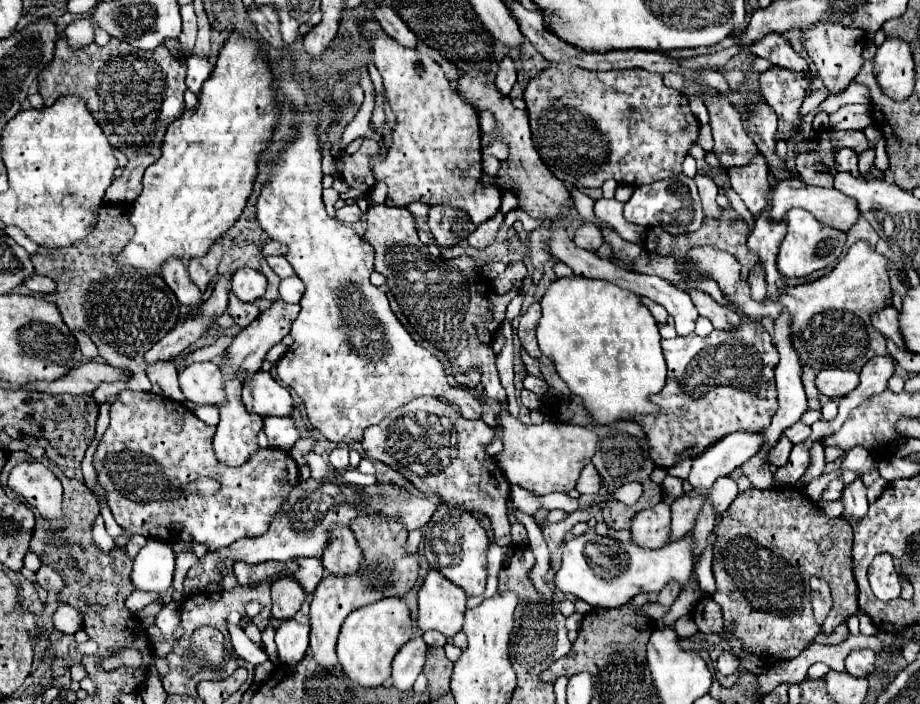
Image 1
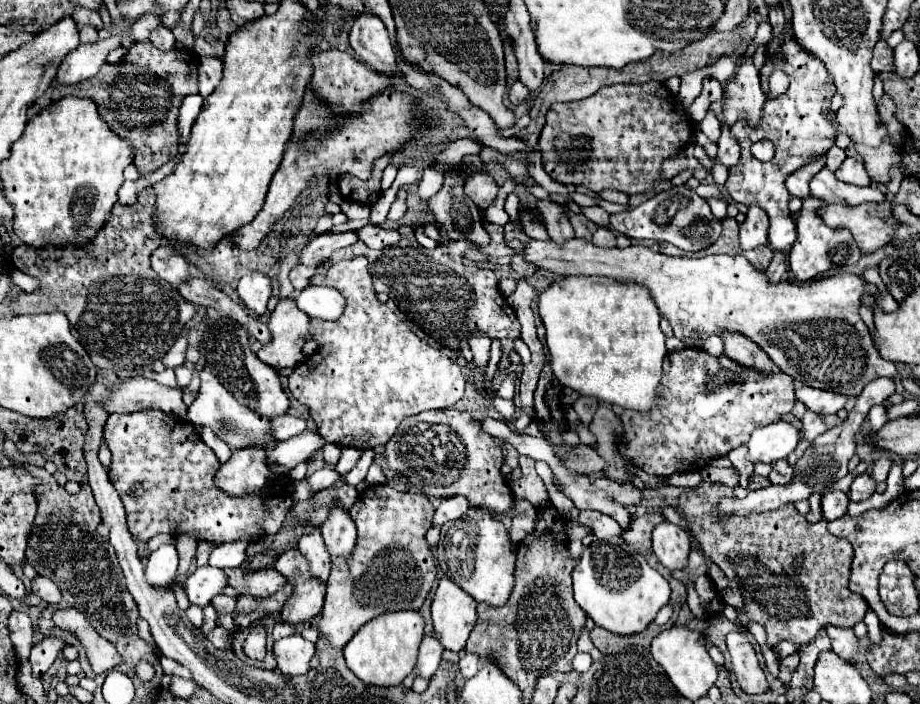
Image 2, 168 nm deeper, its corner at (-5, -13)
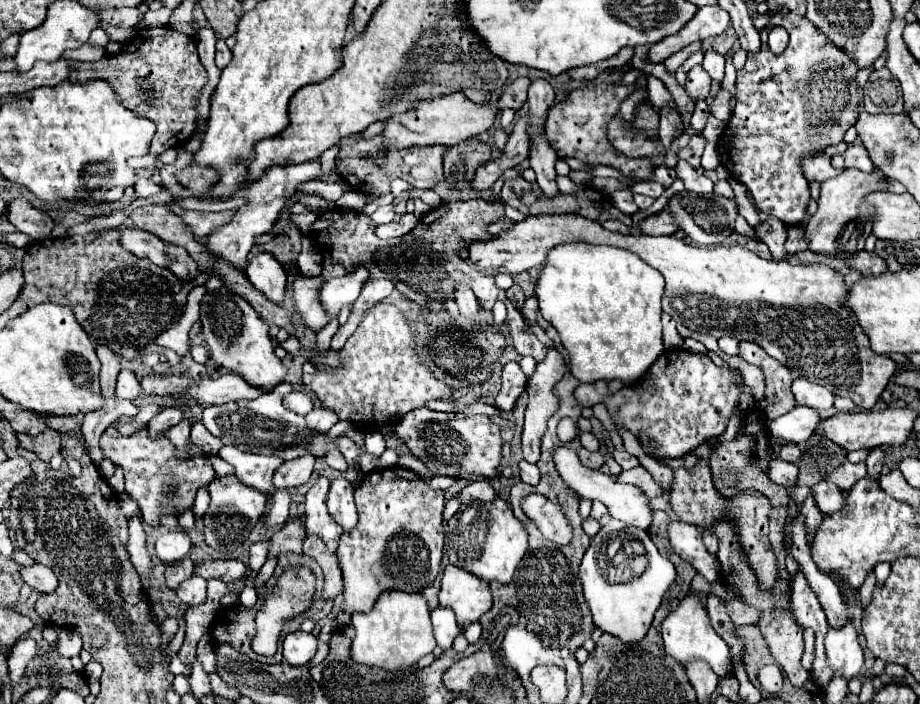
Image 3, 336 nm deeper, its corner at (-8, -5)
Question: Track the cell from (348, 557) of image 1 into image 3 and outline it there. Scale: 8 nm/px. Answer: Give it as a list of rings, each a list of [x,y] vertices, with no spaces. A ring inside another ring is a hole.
[[[339,477],[331,481],[331,489],[327,495],[327,509],[335,523],[343,527],[343,531],[351,531],[357,525],[357,509],[353,503],[353,485]]]

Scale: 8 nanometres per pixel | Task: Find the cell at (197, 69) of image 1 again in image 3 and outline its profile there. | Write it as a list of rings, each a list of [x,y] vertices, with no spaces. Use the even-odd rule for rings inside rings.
[[[223,39],[217,41],[217,55],[215,55],[215,63],[219,69],[225,69],[225,65],[231,61],[231,51],[227,47],[227,43]]]

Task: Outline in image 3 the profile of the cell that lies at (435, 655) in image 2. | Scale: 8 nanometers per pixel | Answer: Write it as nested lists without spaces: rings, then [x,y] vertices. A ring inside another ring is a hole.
[[[437,607],[433,613],[431,613],[431,623],[433,623],[433,633],[435,633],[435,641],[437,641],[437,647],[441,647],[443,651],[451,647],[455,635],[461,633],[457,621],[455,621],[455,615],[451,609],[447,607]]]

